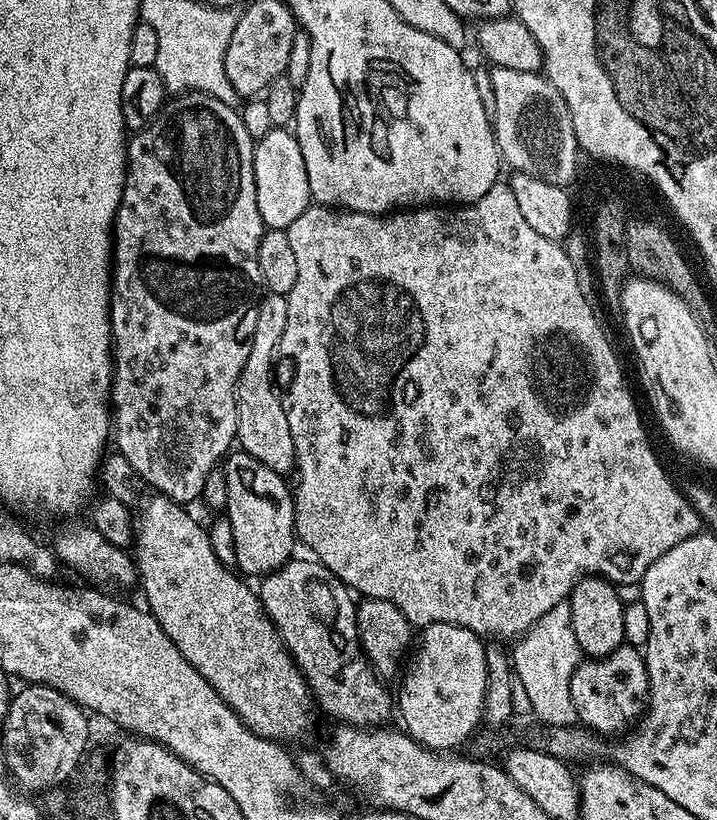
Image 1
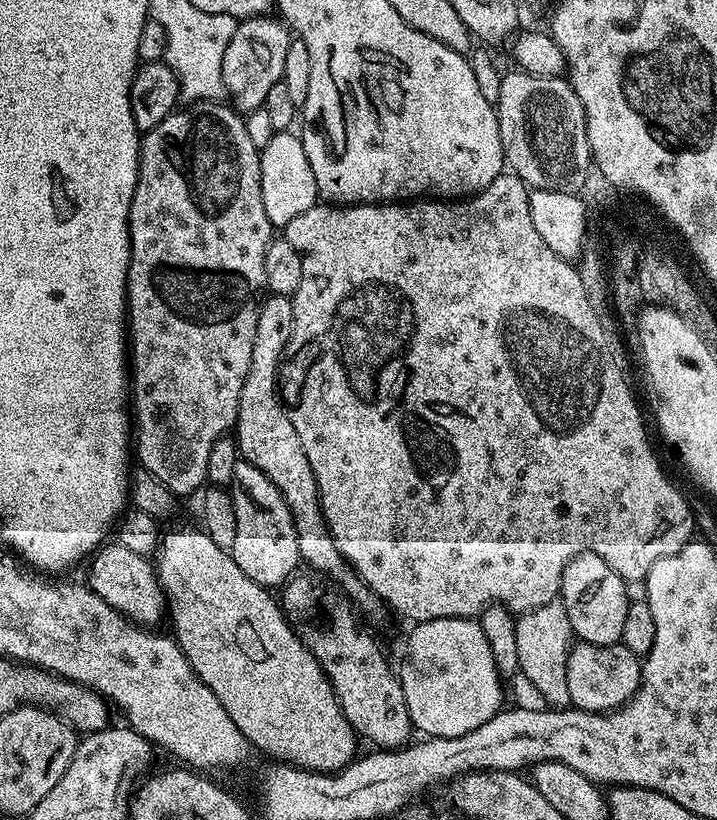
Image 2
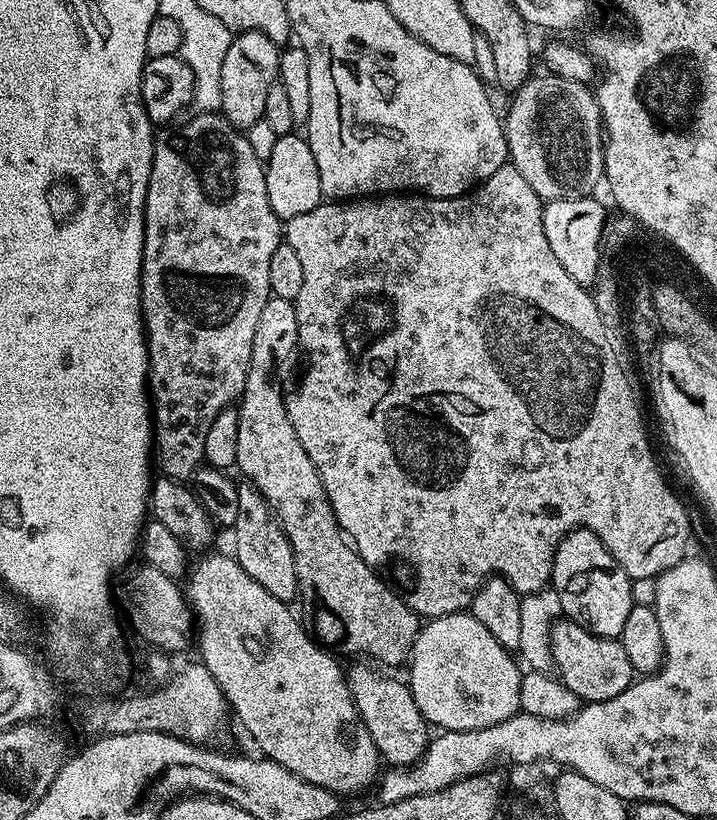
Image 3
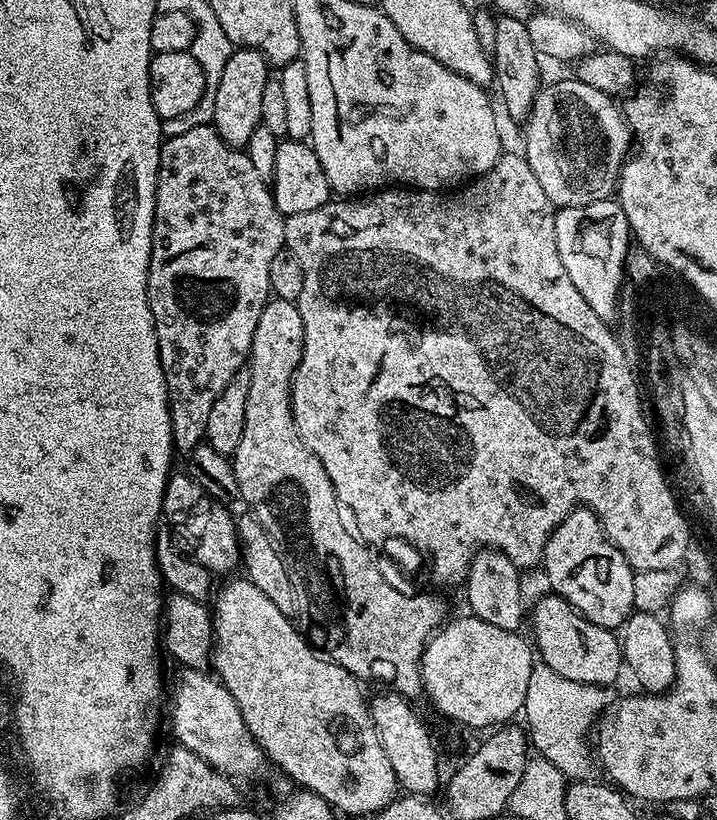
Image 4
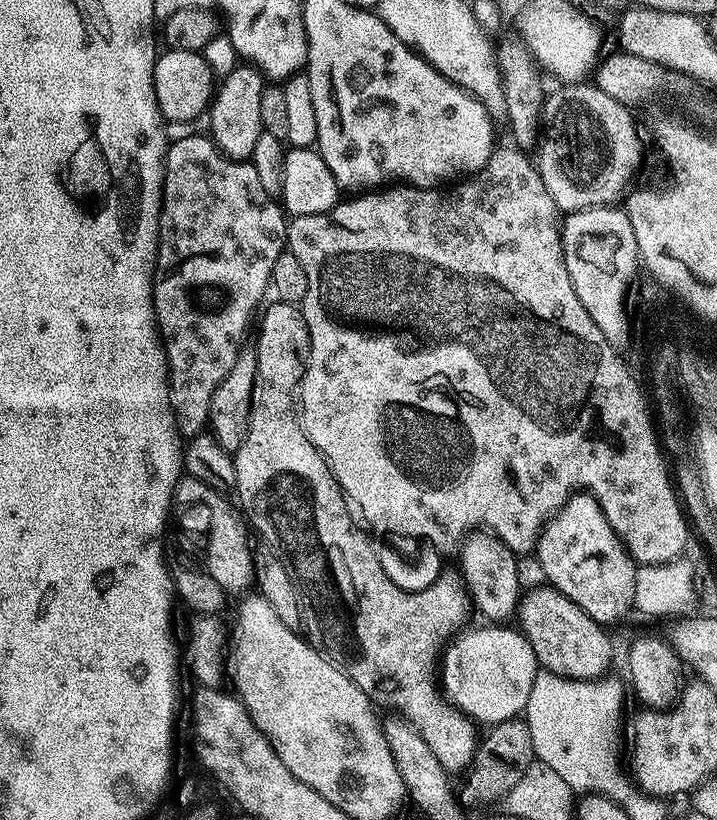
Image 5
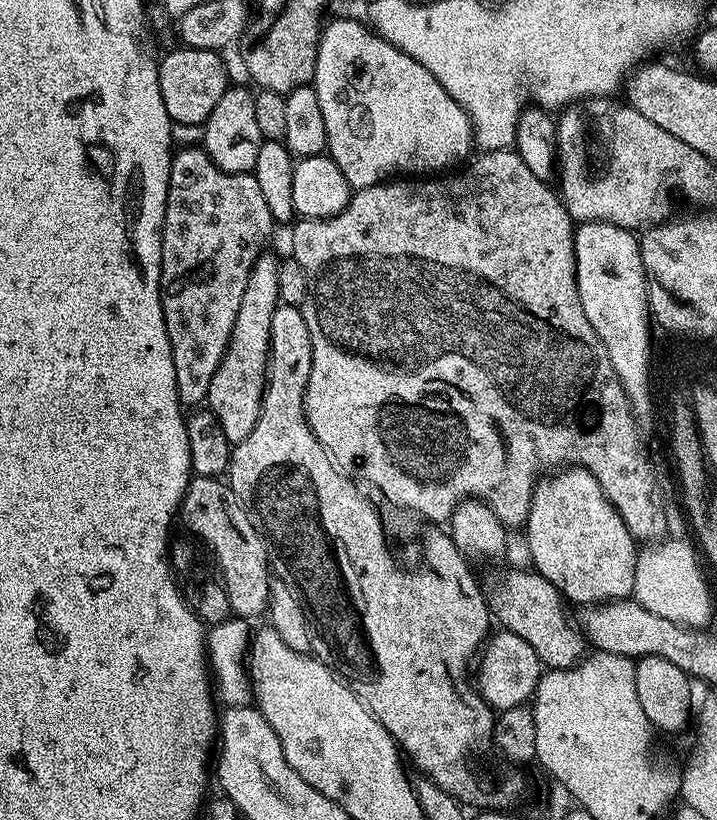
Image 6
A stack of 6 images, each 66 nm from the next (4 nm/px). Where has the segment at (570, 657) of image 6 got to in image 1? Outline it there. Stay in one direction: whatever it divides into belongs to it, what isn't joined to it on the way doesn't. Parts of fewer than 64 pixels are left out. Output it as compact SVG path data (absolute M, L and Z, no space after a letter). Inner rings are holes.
M623 643L609 656L585 659L570 678L570 698L574 698L576 719L583 727L597 734L620 734L631 729L646 711L648 671L643 651Z

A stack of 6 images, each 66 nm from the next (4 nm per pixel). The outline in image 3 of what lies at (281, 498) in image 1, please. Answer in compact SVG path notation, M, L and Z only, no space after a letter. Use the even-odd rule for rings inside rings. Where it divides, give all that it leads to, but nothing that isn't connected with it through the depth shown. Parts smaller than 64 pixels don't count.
M241 483L238 487L238 522L234 529L236 535L236 552L234 559L274 598L285 602L292 602L297 599L300 587L298 586L298 574L294 570L294 554L290 550L290 542L286 534L280 529L276 521L272 507L262 498L260 491L253 484Z

